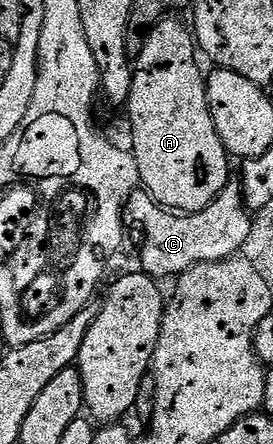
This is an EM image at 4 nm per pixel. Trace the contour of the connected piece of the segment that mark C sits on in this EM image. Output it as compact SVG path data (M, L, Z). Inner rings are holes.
M229 179L220 194L200 213L177 213L165 209L143 187L137 187L131 193L124 211L127 220L131 224L133 221L144 236L140 245L139 268L153 279L176 279L195 265L227 261L229 257L237 256L254 228L253 214L244 201L241 182L236 179Z

